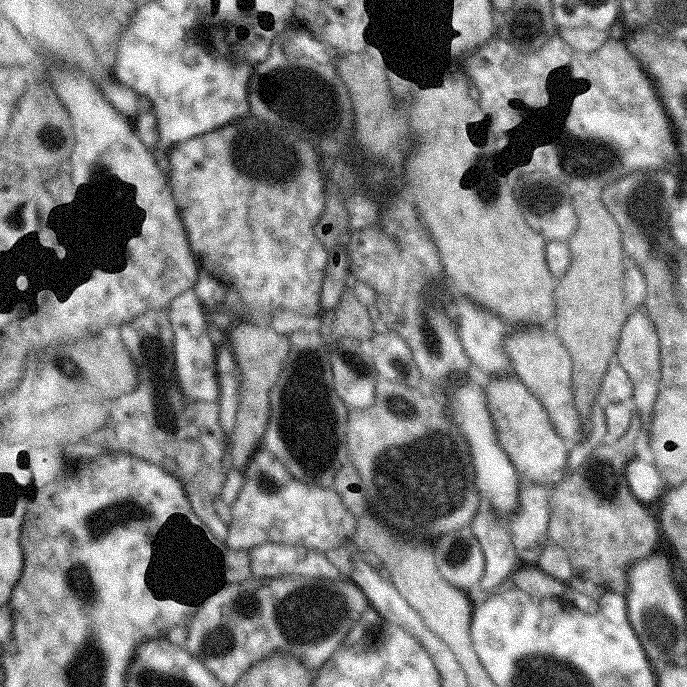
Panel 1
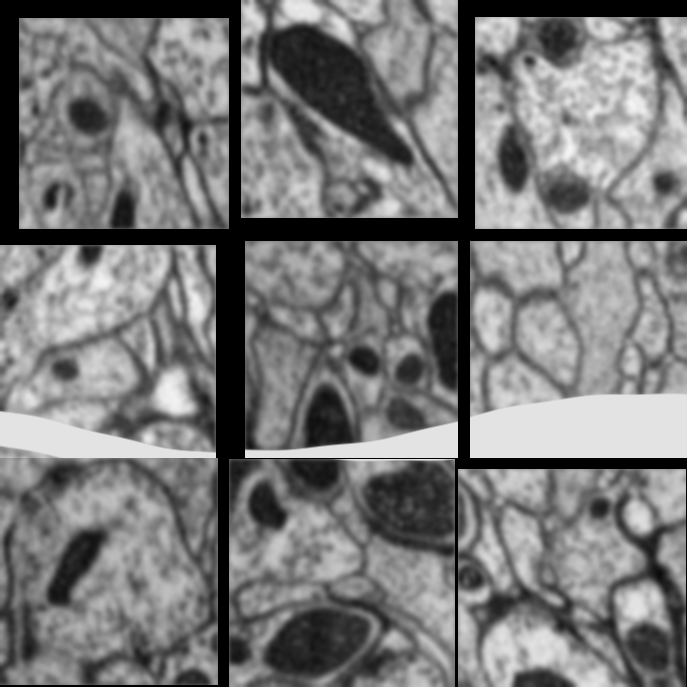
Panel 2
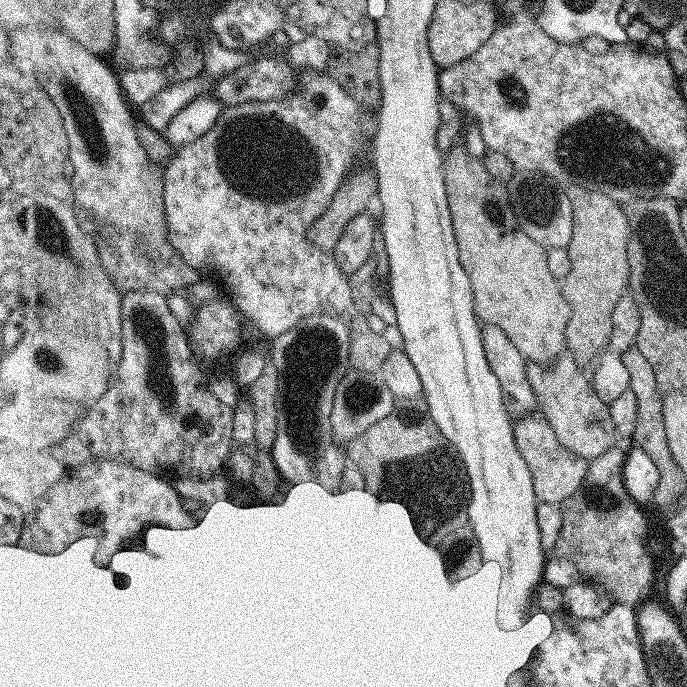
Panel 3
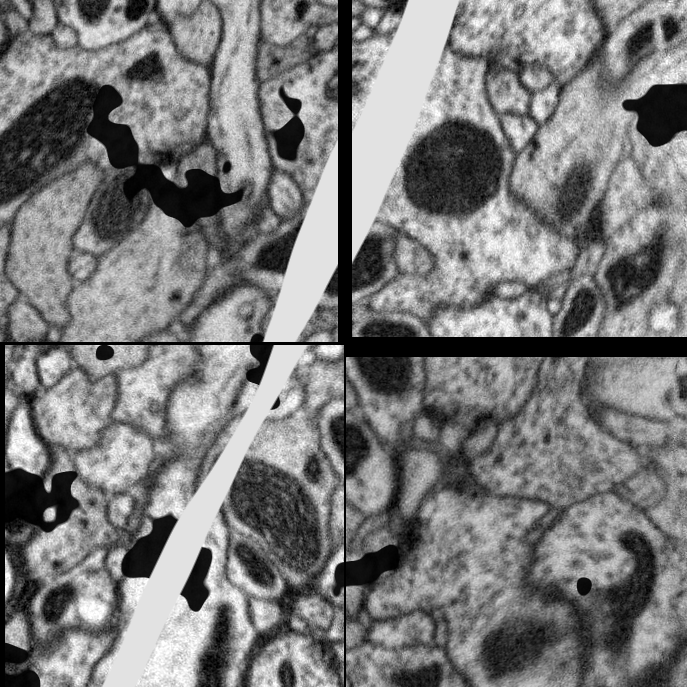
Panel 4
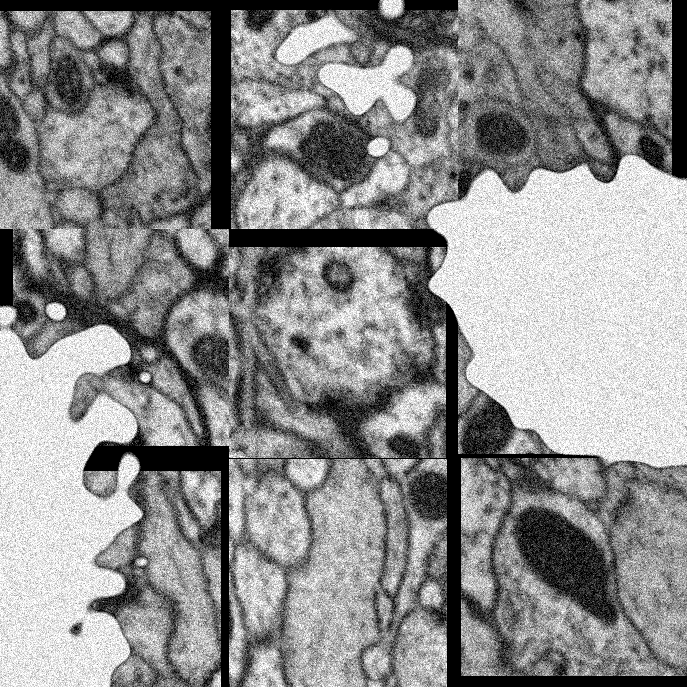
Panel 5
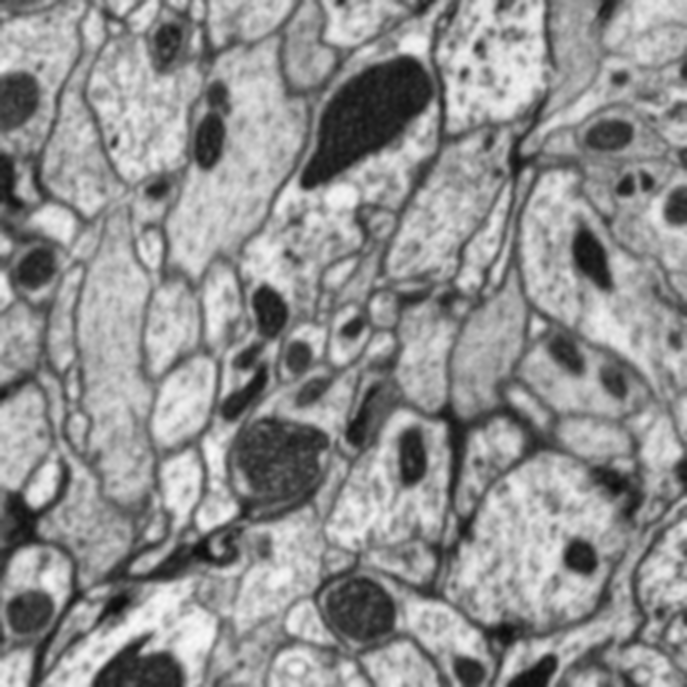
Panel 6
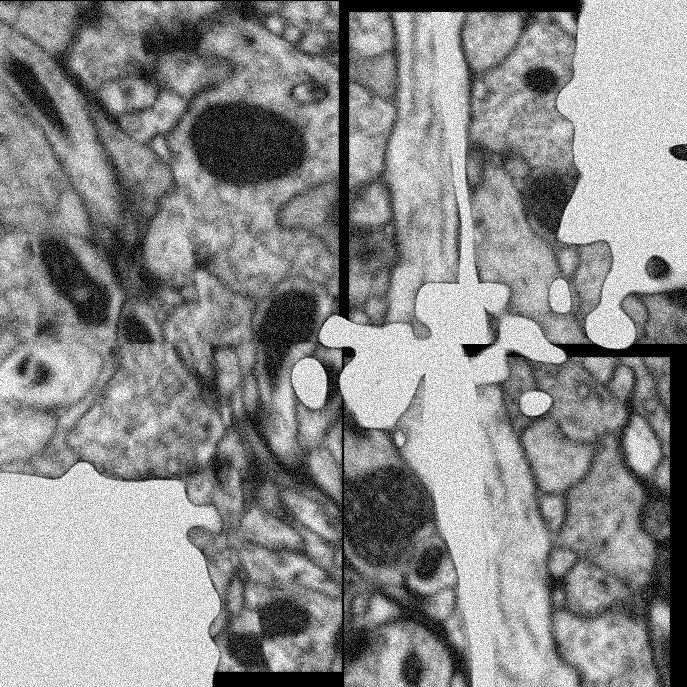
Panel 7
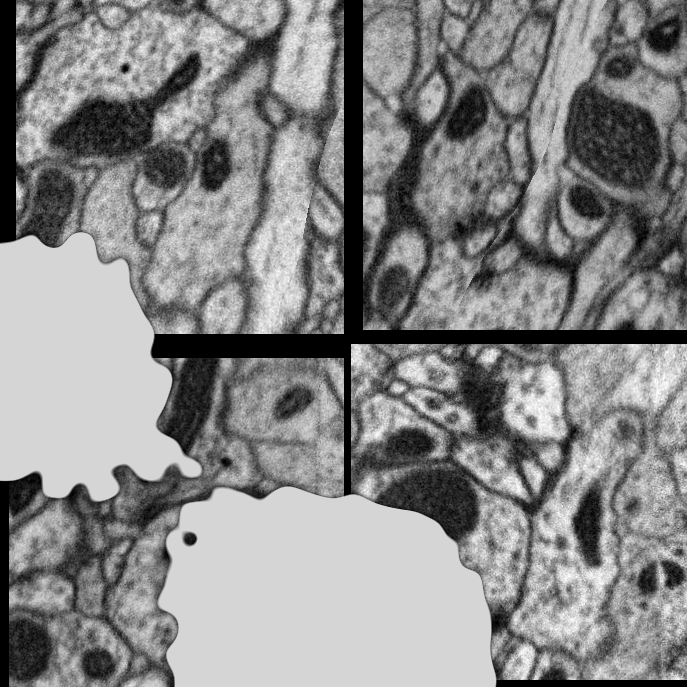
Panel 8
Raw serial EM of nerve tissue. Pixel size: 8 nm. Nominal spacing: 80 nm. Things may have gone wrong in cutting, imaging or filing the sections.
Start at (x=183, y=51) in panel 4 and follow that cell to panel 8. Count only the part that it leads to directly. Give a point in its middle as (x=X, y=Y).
(x=243, y=0)

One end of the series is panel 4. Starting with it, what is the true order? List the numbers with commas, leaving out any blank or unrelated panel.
4, 7, 3, 8, 1, 2, 6, 5

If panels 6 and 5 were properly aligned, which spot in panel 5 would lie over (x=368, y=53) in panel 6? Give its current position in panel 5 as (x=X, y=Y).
(x=563, y=502)

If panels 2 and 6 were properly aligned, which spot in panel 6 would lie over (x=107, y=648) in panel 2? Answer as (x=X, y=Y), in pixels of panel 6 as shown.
(x=535, y=633)

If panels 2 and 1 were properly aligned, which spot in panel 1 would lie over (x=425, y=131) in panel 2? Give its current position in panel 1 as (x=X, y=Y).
(x=402, y=151)

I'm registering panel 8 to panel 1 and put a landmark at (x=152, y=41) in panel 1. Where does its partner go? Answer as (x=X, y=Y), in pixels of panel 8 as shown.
(x=529, y=404)

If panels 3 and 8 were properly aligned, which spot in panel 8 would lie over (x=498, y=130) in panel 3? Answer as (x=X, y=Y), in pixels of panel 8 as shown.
(x=203, y=104)

